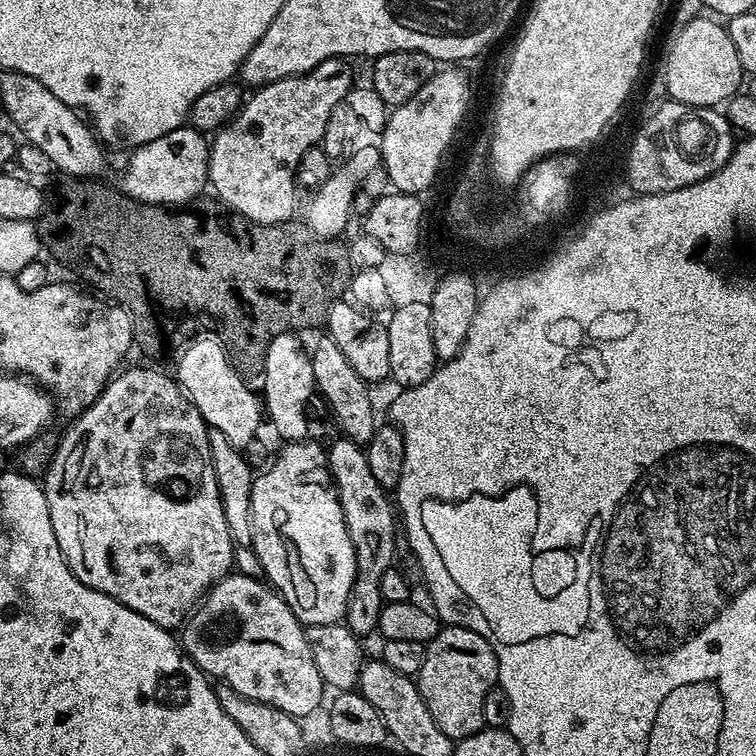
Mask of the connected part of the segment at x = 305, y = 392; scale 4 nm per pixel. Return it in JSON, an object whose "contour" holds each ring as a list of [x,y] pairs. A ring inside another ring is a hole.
{"contour":[[[294,332],[278,334],[270,342],[264,359],[264,392],[262,391],[262,408],[272,419],[272,428],[281,436],[281,441],[295,442],[309,435],[308,420],[304,411],[308,408],[308,399],[316,392],[314,370],[310,366],[310,352]]]}

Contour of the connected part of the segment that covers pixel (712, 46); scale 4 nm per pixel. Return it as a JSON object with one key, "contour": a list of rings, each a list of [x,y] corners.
{"contour":[[[701,14],[688,24],[679,25],[678,32],[680,33],[673,38],[672,45],[668,48],[668,61],[662,64],[668,96],[695,108],[716,108],[737,95],[741,91],[746,73],[738,62],[738,50],[734,50],[734,42],[730,42],[727,27],[719,19]]]}

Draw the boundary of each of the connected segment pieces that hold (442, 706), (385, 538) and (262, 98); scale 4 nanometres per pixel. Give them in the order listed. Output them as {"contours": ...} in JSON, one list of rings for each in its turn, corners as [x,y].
{"contours":[[[[450,624],[441,627],[440,632],[427,645],[415,681],[426,702],[426,710],[430,710],[430,718],[434,718],[442,734],[455,742],[485,727],[482,702],[486,694],[497,687],[498,662],[491,644],[482,638],[482,634]]],[[[340,438],[333,448],[327,449],[328,471],[332,473],[332,483],[336,496],[342,506],[342,518],[354,546],[356,573],[354,586],[346,602],[343,623],[348,625],[355,636],[373,635],[376,632],[376,616],[385,602],[380,589],[382,574],[393,567],[396,556],[396,532],[398,536],[398,512],[390,499],[389,493],[378,484],[367,465],[365,449],[347,438]]],[[[333,58],[302,76],[257,87],[240,111],[211,137],[208,184],[231,211],[256,224],[293,219],[300,159],[321,143],[331,111],[354,87],[352,72],[344,64],[343,59]]]]}

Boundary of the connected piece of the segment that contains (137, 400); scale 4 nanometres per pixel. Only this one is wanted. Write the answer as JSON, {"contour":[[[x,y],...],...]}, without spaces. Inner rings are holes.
{"contour":[[[127,368],[117,371],[108,381],[108,385],[101,390],[100,397],[85,412],[71,421],[72,429],[61,438],[60,445],[51,453],[50,463],[42,476],[46,502],[50,506],[50,526],[54,526],[54,538],[58,538],[58,546],[62,550],[64,561],[79,580],[86,582],[86,586],[130,606],[130,610],[150,618],[150,622],[158,626],[176,630],[185,623],[186,617],[199,604],[200,597],[223,576],[229,575],[233,567],[234,545],[230,530],[226,526],[218,478],[212,465],[208,423],[198,409],[188,401],[188,395],[180,389],[179,384],[169,373],[167,376],[156,368]]]}

